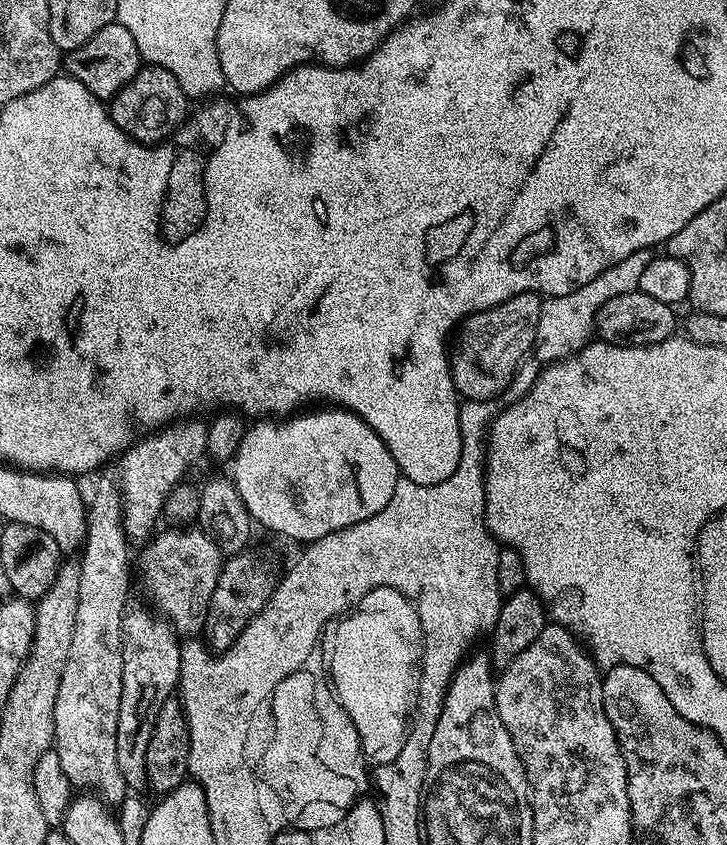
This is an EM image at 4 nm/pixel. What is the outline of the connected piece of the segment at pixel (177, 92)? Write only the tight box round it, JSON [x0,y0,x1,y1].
[110,64,190,146]

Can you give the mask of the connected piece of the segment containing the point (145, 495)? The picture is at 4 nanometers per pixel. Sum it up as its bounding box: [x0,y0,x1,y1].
[119,418,208,541]

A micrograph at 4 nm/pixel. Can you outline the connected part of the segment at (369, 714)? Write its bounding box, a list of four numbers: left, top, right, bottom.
[334,600,424,763]

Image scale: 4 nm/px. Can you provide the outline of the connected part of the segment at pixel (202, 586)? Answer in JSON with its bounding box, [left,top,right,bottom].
[144,526,221,633]

